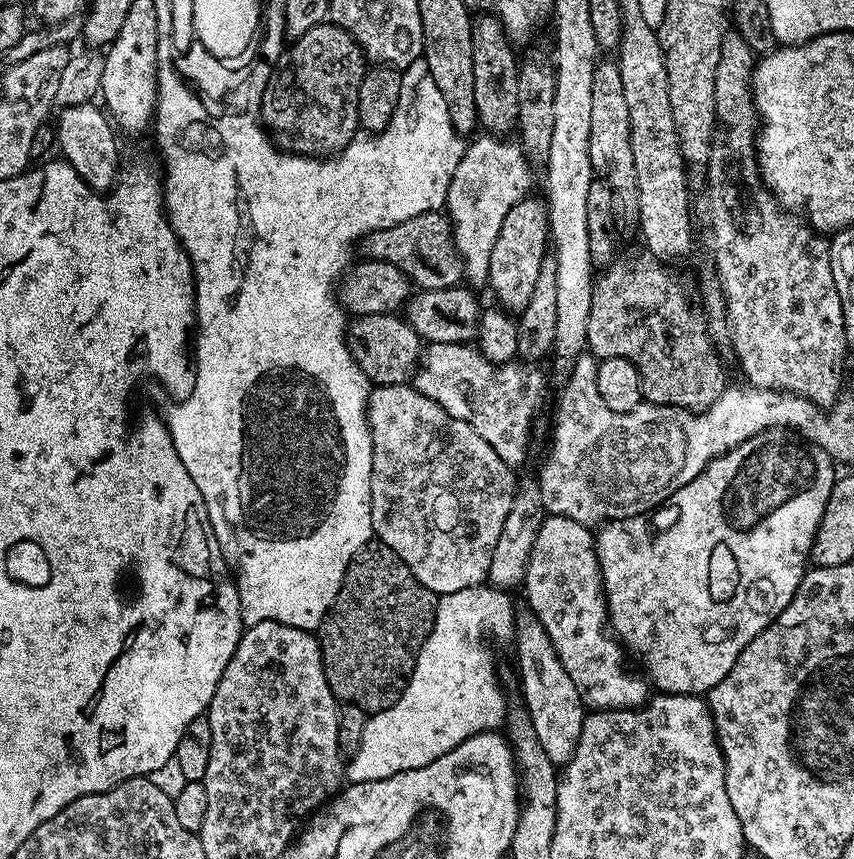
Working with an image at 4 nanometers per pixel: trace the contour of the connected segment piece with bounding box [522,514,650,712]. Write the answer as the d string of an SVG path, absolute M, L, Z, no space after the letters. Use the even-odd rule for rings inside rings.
M545 515L530 550L530 562L524 575L522 591L528 595L528 604L532 607L529 608L531 615L535 616L546 630L566 674L570 674L570 682L578 686L578 694L585 709L610 712L614 708L639 708L649 699L649 681L643 675L635 676L624 669L625 649L606 627L608 600L604 597L604 579L596 557L594 532L589 525L579 524L565 516Z

